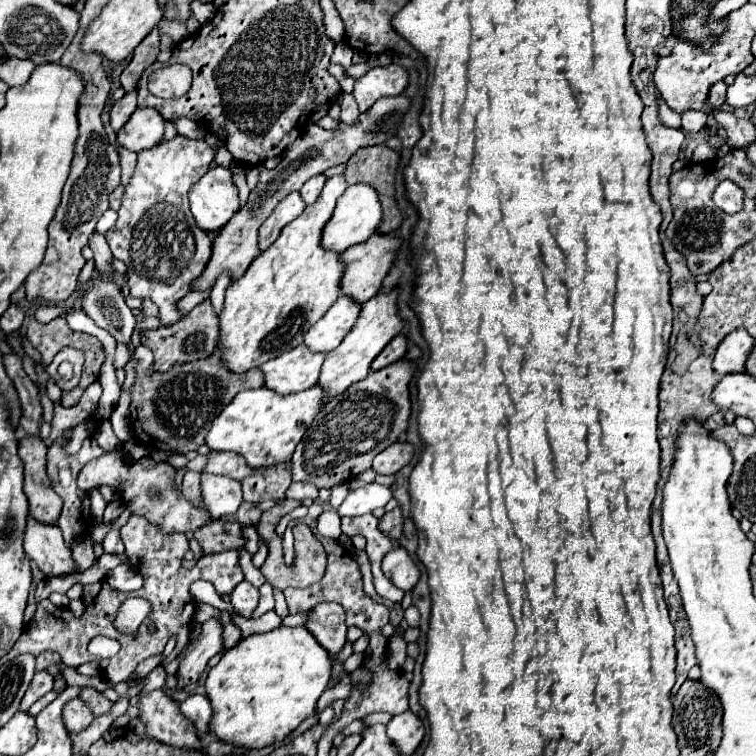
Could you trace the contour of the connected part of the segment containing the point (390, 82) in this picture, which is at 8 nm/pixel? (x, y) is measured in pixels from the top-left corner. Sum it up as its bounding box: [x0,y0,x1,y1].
[353,65,407,113]

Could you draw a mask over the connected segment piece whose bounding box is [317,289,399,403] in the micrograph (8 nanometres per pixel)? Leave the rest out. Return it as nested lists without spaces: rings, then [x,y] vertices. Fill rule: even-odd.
[[[391,289],[389,293],[367,301],[361,307],[361,313],[355,321],[355,327],[347,333],[343,343],[325,355],[321,375],[317,381],[317,385],[323,387],[323,391],[325,391],[323,403],[327,403],[331,397],[343,393],[349,385],[365,379],[371,373],[371,367],[369,367],[371,361],[383,351],[383,347],[397,333],[399,333],[399,319],[395,319],[395,289]]]

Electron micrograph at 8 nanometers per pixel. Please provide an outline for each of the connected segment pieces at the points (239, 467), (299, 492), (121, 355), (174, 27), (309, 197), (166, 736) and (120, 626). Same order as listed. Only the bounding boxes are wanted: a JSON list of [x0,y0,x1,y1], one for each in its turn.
[[203,451,253,481],[287,483,319,501],[114,344,130,369],[159,19,189,43],[299,175,325,205],[139,689,201,749],[113,598,151,635]]

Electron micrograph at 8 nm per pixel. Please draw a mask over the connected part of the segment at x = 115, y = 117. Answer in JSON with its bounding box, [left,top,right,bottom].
[109,91,137,131]

